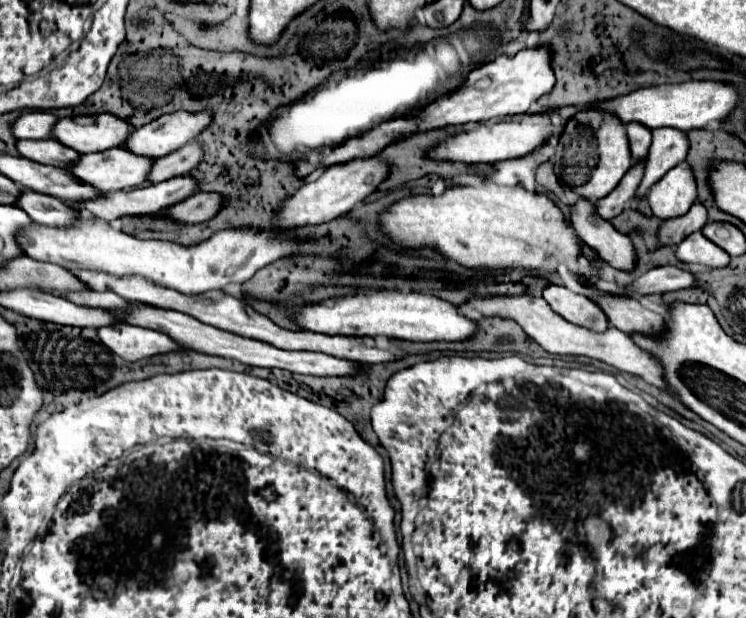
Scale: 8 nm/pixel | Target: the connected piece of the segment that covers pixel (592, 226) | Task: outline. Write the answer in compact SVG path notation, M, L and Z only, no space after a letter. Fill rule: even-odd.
M579 199L571 221L575 231L579 231L579 237L583 237L583 241L595 249L605 263L625 273L635 269L637 251L631 237L615 231L609 221L599 221L599 217L595 217L593 203Z

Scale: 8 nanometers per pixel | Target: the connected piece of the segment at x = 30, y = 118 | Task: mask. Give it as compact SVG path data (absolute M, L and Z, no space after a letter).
M45 111L23 113L13 123L13 135L17 139L49 139L51 125L55 125L55 121L57 117L53 113L45 113Z

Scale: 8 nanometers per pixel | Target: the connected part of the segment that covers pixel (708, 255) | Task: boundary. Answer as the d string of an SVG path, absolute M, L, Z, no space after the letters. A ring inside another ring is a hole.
M701 231L691 233L691 237L683 239L677 245L677 257L683 263L697 263L697 265L705 265L711 269L721 269L729 265L727 253L723 253L723 249L719 249L715 243L707 241L707 237Z

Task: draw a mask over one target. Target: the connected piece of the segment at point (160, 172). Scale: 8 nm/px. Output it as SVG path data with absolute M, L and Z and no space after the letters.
M187 143L183 145L183 149L177 149L167 157L159 157L157 161L153 161L151 171L147 173L147 181L161 183L161 181L185 175L189 173L189 169L195 167L195 163L199 163L199 145Z

